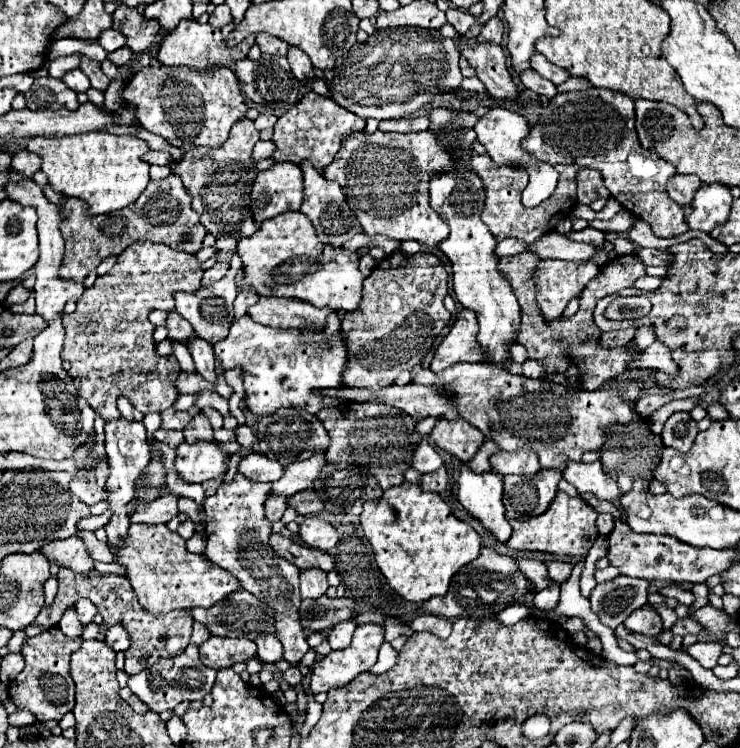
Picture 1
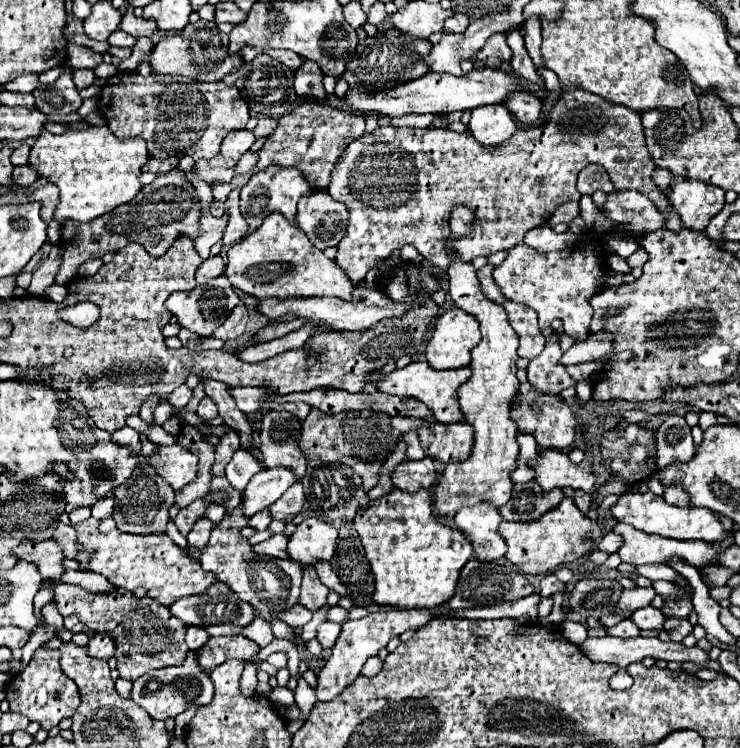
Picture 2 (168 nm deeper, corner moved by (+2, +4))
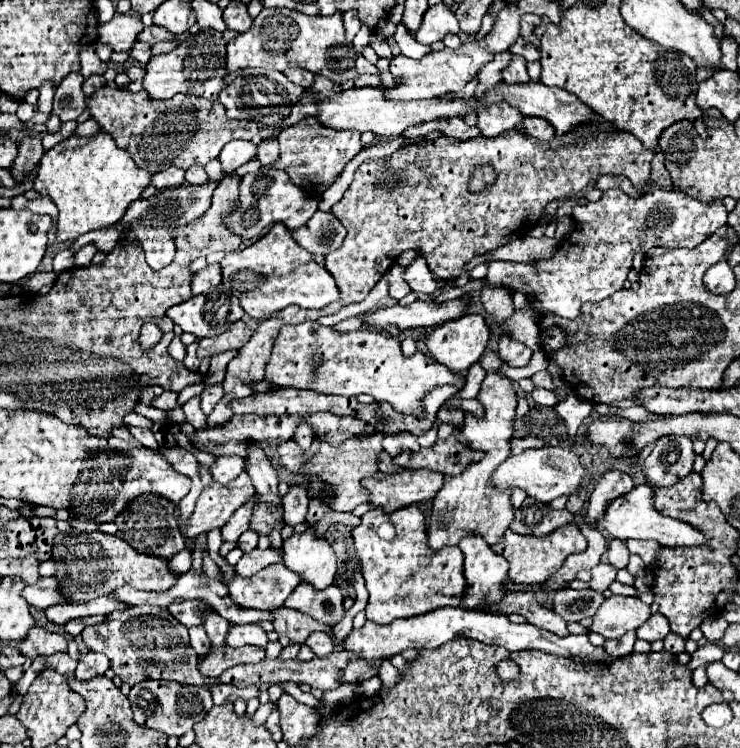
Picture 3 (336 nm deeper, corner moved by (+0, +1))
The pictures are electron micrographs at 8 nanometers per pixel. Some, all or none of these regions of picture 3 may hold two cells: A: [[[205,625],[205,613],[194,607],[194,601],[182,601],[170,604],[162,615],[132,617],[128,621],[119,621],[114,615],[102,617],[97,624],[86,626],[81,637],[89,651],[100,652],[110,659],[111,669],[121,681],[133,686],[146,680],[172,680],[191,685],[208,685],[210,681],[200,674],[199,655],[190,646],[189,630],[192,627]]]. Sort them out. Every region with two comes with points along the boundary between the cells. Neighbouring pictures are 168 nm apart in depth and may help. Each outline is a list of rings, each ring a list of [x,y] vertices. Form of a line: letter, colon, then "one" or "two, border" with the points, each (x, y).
A: two, border (167, 611), (178, 620), (189, 629)

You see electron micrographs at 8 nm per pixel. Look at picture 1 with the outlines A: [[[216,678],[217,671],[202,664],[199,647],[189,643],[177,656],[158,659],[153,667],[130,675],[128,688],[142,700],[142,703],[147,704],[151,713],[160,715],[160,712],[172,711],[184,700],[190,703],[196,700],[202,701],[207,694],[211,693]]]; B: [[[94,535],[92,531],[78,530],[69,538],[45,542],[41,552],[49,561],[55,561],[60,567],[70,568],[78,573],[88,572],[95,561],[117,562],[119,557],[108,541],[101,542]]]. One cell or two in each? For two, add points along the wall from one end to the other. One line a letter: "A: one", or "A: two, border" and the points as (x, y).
A: one
B: two, border (74, 535), (77, 535), (86, 544), (87, 550), (94, 561)

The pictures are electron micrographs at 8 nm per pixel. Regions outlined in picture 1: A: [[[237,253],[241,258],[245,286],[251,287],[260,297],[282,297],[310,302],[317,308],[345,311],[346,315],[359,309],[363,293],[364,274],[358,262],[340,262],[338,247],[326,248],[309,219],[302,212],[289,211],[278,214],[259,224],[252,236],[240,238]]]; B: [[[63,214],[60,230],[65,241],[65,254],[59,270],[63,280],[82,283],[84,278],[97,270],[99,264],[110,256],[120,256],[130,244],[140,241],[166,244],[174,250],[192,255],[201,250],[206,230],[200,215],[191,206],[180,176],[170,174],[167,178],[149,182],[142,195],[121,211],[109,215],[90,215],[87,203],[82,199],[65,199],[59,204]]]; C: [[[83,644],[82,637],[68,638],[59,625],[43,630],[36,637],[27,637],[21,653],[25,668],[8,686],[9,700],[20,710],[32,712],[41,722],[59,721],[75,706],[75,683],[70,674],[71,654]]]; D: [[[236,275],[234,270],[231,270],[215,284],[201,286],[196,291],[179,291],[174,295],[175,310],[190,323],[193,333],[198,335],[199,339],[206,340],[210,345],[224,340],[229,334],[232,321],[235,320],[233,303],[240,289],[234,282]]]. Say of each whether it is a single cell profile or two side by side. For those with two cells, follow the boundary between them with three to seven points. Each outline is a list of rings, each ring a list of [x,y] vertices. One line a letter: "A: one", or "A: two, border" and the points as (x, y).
A: one
B: one
C: one
D: one

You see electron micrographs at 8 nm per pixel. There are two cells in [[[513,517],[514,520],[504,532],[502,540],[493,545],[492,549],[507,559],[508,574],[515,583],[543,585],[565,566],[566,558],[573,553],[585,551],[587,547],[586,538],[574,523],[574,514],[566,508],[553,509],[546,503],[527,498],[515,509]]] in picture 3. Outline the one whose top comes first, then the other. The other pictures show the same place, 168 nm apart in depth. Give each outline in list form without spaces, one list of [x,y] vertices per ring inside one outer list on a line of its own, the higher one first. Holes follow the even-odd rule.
[[[527,498],[522,502],[522,505],[515,509],[513,517],[510,530],[535,537],[545,537],[557,527],[575,521],[574,514],[568,509],[553,509],[546,503],[536,502],[534,498]]]
[[[574,522],[565,523],[564,526],[557,527],[545,537],[535,537],[535,535],[521,535],[507,529],[502,540],[492,546],[495,553],[503,555],[509,563],[508,574],[515,583],[528,585],[543,585],[545,581],[553,578],[562,566],[565,566],[566,558],[573,553],[585,551],[587,547],[586,538],[582,535],[581,529]]]

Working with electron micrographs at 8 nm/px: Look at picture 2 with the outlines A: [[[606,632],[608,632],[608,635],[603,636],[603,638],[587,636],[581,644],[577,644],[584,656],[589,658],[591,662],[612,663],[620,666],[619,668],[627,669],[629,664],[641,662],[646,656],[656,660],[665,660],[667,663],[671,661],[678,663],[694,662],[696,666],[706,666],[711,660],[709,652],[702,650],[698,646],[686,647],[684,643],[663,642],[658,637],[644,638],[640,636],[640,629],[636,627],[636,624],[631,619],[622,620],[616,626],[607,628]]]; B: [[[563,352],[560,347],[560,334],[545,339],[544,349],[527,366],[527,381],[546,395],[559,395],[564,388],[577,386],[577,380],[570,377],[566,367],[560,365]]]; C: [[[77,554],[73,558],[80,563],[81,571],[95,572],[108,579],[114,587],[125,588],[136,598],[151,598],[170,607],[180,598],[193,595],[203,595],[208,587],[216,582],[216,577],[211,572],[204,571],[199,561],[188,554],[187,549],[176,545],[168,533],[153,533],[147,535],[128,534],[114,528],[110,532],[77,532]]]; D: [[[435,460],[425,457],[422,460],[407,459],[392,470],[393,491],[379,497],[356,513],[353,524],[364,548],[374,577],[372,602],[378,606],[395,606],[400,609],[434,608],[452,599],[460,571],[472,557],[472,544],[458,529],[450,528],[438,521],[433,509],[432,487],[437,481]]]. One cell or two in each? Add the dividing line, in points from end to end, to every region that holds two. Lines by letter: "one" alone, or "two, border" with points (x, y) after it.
A: two, border (608, 635), (624, 638), (639, 635)
B: one
C: one
D: two, border (394, 489), (406, 492), (413, 492), (422, 488), (430, 490)

